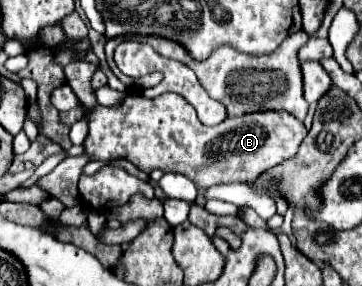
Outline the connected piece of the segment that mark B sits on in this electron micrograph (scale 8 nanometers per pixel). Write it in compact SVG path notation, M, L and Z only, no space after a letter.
M60 85L50 95L52 105L58 111L69 111L70 109L84 109L84 119L88 121L88 135L84 139L84 153L94 161L108 161L108 159L128 159L142 171L154 171L160 169L164 173L182 173L190 181L194 181L198 187L206 189L212 185L222 183L252 183L262 171L282 163L284 159L294 157L294 151L298 151L300 143L308 135L308 129L302 121L292 117L286 111L262 111L262 113L248 113L234 119L224 119L222 123L208 127L202 125L196 117L196 111L184 101L180 95L174 93L162 93L160 97L146 99L142 95L128 95L122 99L122 103L104 107L96 105L94 109L88 109L70 85Z

